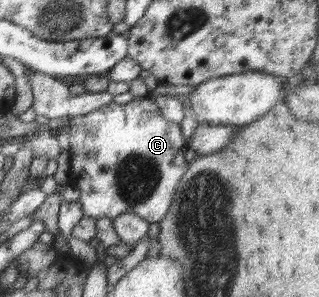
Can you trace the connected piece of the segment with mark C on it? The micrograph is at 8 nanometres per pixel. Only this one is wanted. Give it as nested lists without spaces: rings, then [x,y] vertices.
[[[151,95],[136,97],[134,101],[124,105],[111,101],[86,115],[71,118],[69,142],[67,183],[80,190],[78,200],[83,215],[95,219],[135,213],[149,223],[159,223],[170,209],[176,186],[189,166],[184,159],[188,151],[188,139],[182,135],[181,124],[164,119]]]

